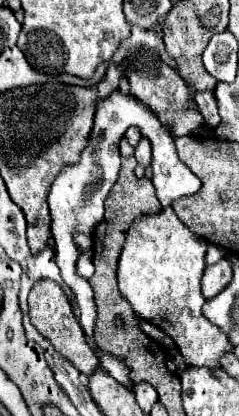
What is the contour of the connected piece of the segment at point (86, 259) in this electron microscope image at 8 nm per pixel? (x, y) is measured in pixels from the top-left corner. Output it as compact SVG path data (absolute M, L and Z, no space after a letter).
M92 249L84 251L76 263L76 269L78 269L78 275L90 279L94 275L94 267L92 267Z

